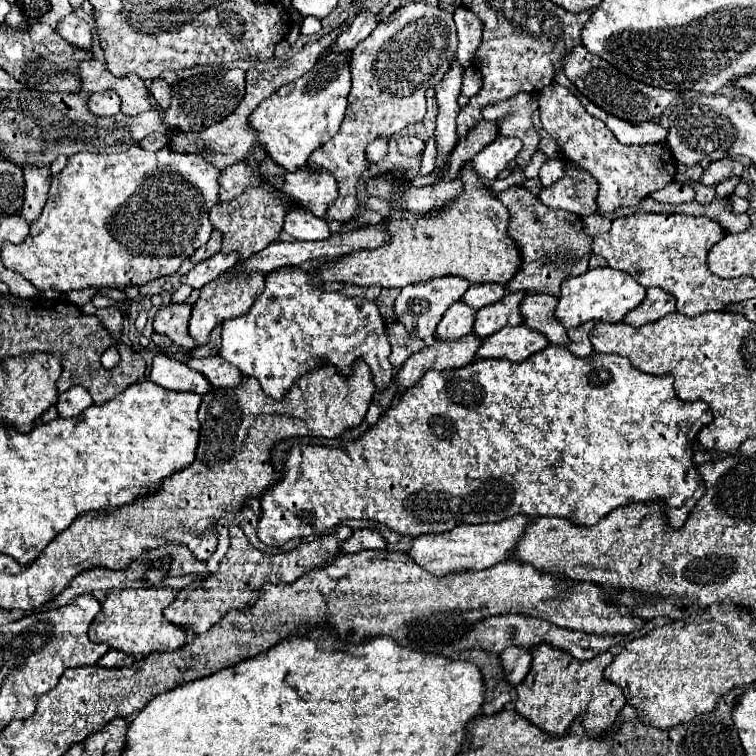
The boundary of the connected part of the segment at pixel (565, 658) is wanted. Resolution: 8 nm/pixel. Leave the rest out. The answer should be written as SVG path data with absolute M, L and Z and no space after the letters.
M541 643L531 651L531 655L531 669L523 683L515 687L515 711L519 715L555 737L563 735L577 717L581 717L587 731L591 731L591 735L595 737L611 727L611 723L617 719L619 711L627 703L623 689L603 677L605 667L613 661L611 653L599 653L593 659L579 661L563 649Z

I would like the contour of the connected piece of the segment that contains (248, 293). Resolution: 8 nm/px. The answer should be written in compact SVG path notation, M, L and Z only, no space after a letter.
M249 273L247 277L235 277L235 279L215 279L215 281L207 283L201 289L201 297L193 305L191 321L189 321L189 335L195 339L197 345L205 345L209 341L211 329L219 321L245 315L251 309L251 305L255 303L255 299L261 295L263 287L265 287L265 275L261 275L261 273Z

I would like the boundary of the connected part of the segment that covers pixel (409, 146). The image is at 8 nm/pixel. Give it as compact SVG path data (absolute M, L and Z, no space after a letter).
M391 135L391 137L379 137L379 139L387 141L387 143L395 139L399 151L409 157L415 157L415 155L419 155L423 151L423 141L417 139L415 135Z

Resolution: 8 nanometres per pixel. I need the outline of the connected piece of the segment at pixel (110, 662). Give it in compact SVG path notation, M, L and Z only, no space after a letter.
M107 651L101 659L99 659L99 665L101 667L123 667L123 659L125 659L125 653L123 651Z

